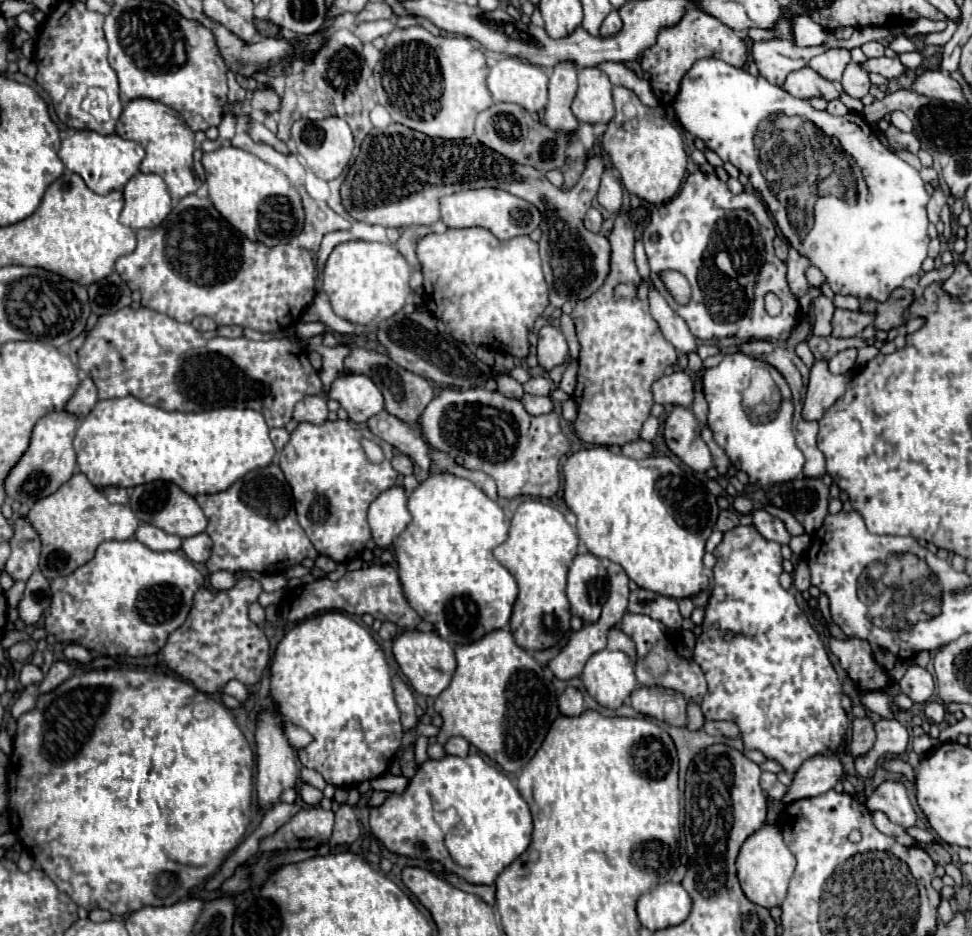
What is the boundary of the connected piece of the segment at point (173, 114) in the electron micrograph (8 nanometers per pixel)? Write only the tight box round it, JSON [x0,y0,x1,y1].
[115,99,199,199]

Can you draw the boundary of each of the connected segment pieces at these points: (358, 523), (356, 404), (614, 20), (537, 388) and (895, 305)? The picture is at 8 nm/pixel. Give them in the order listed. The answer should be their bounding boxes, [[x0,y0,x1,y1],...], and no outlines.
[[279,419,397,563],[327,375,383,423],[599,9,621,37],[523,377,551,395],[861,289,913,331]]

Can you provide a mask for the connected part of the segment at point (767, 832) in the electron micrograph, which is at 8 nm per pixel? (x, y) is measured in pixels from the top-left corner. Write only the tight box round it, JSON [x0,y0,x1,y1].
[737,823,795,909]

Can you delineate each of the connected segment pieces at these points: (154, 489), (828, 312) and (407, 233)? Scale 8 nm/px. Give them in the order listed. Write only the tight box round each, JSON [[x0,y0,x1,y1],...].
[[131,481,207,537],[813,295,835,335],[395,227,431,271]]

